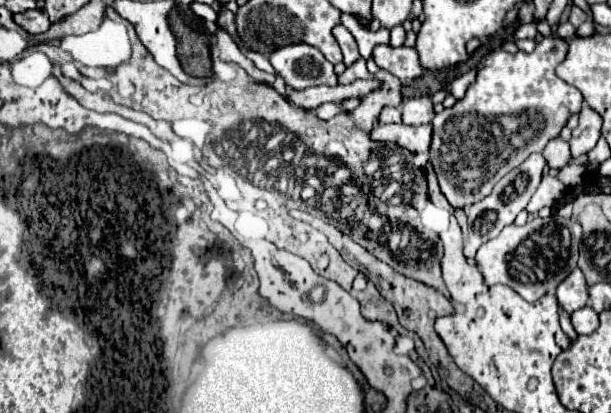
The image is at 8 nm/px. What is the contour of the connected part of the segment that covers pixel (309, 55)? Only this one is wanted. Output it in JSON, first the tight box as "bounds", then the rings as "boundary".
{"bounds":[269,42,337,90],"boundary":[[[305,42],[275,48],[269,56],[269,62],[291,90],[337,84],[335,66],[315,46]]]}

